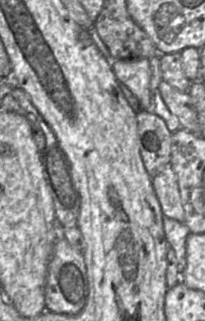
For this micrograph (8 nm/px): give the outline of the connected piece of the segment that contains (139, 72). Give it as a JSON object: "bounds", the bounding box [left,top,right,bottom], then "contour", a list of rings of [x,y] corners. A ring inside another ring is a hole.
{"bounds":[112,58,152,110],"contour":[[[132,58],[113,60],[112,69],[118,81],[126,85],[138,99],[142,110],[152,109],[150,89],[150,61],[149,58]]]}

